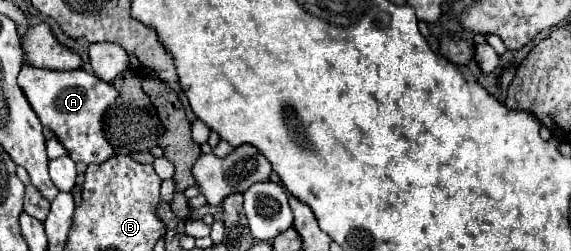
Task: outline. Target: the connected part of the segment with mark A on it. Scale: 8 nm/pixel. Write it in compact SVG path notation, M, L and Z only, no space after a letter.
M24 62L18 84L24 90L30 106L38 114L44 128L50 128L54 136L64 144L74 162L102 164L114 150L104 134L104 112L120 96L116 88L86 70L44 70Z

